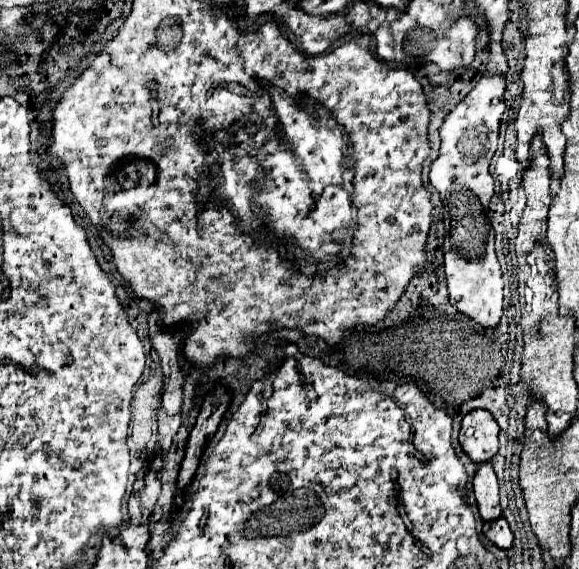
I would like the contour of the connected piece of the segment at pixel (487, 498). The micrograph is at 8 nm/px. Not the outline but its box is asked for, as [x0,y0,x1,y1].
[473,463,501,521]

